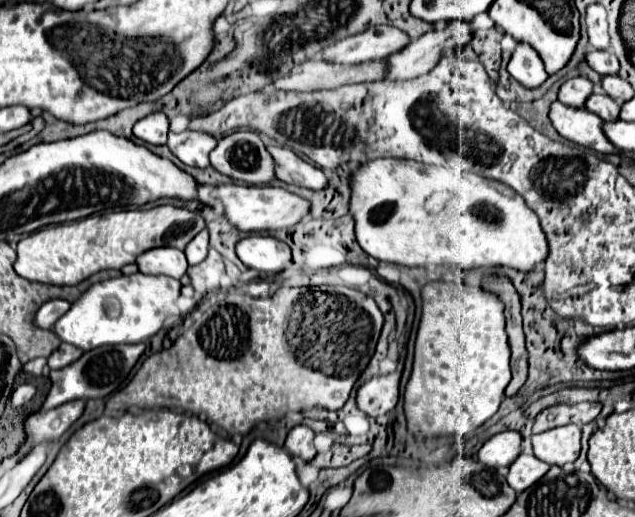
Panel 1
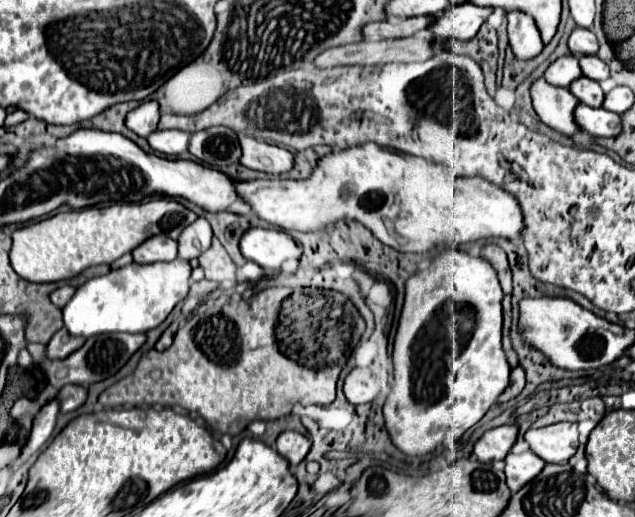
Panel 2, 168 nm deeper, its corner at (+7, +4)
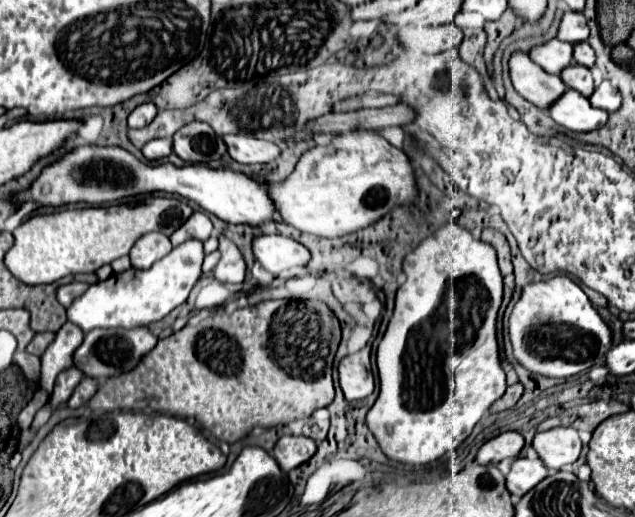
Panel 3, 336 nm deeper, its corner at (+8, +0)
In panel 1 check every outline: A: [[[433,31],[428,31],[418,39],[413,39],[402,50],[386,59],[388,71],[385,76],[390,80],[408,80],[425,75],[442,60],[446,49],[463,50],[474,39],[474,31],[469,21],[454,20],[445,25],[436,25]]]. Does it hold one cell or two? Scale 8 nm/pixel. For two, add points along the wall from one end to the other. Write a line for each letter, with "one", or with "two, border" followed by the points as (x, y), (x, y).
A: one

